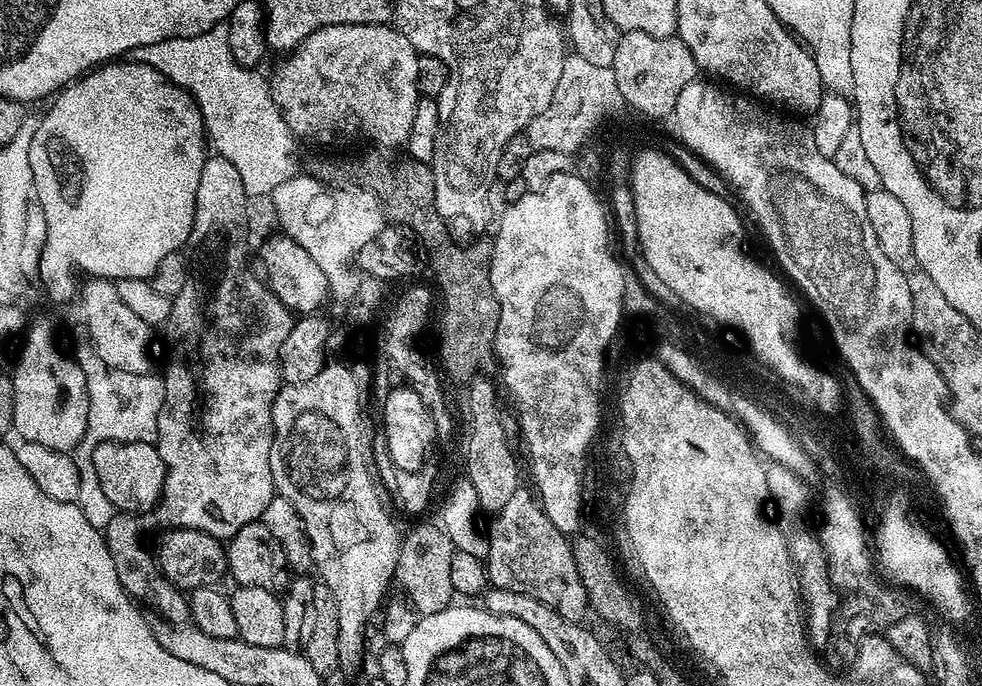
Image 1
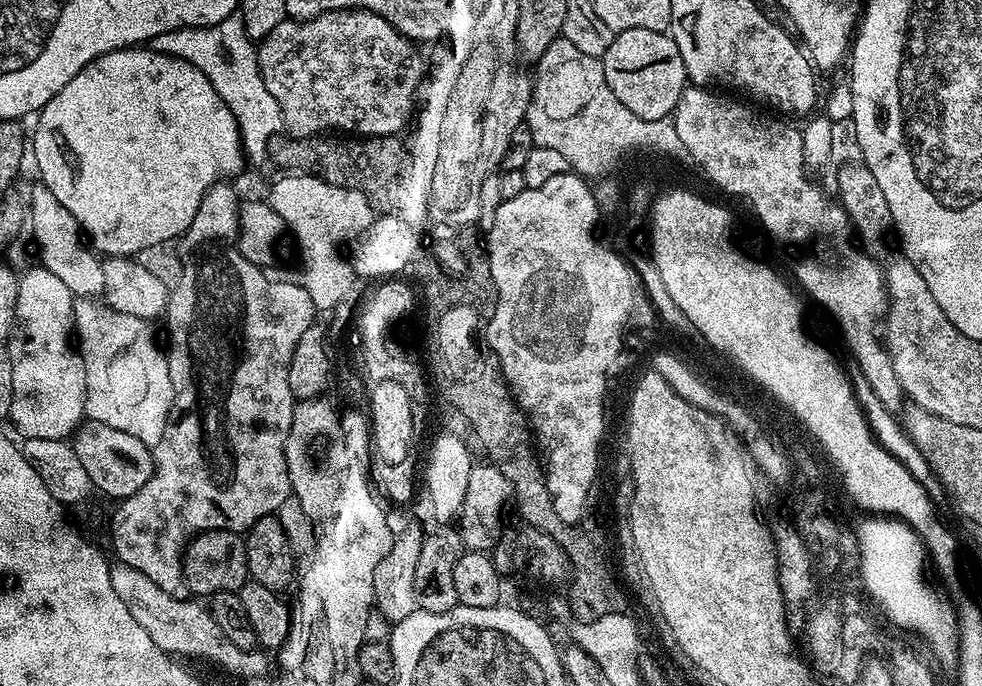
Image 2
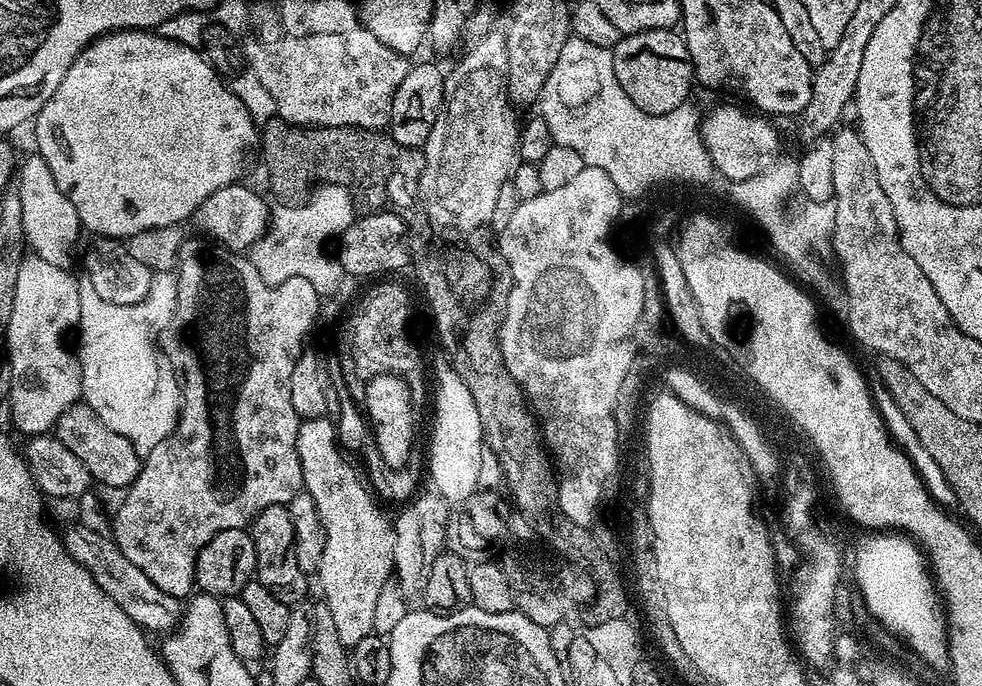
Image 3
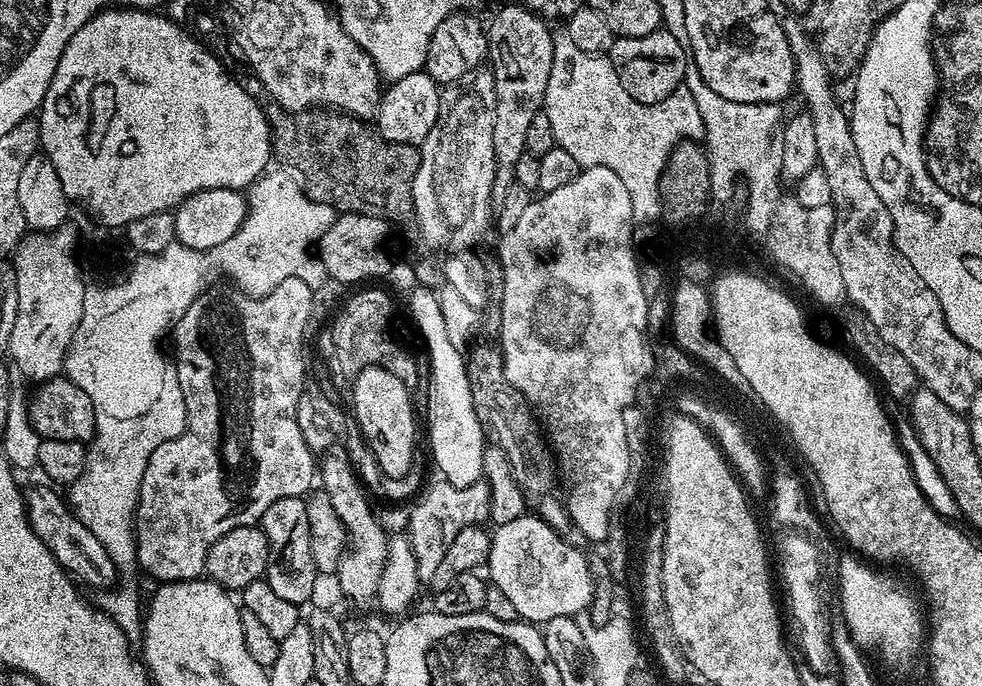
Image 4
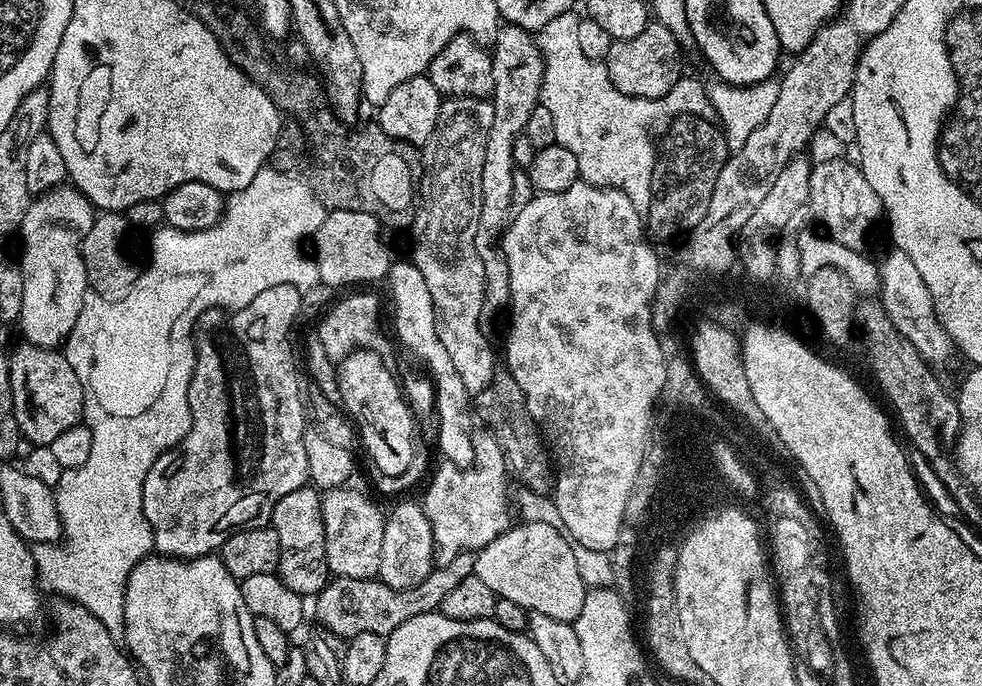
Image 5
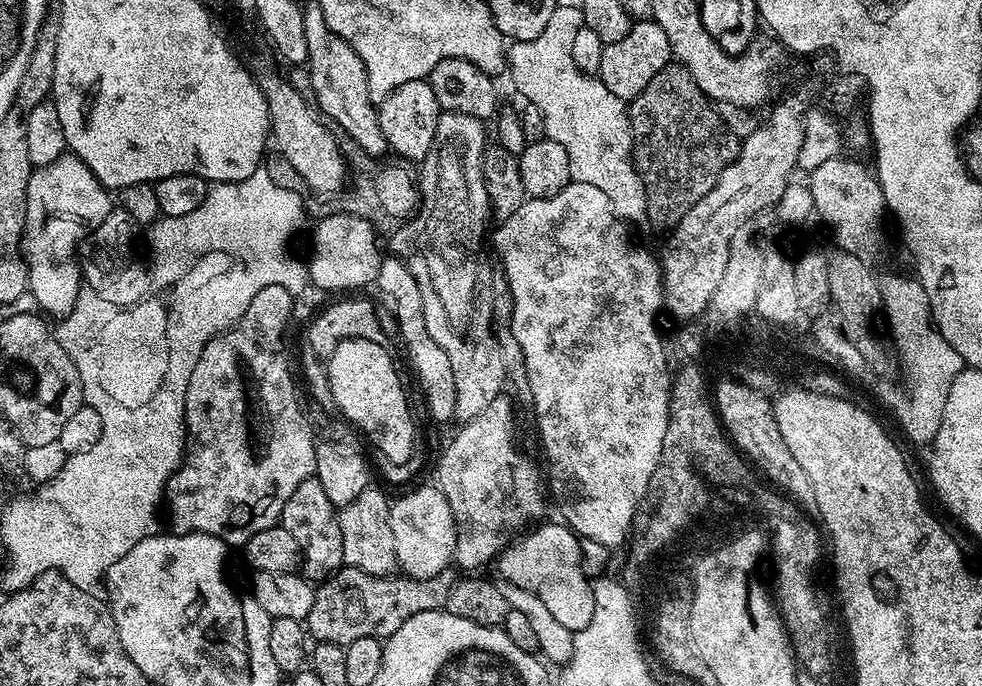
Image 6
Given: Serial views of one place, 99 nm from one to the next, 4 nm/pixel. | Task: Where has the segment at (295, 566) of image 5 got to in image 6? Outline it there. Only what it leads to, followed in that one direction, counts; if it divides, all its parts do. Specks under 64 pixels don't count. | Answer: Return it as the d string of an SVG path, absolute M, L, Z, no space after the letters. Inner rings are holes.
M315 478L302 482L290 498L286 498L286 506L282 506L279 527L290 530L294 542L300 547L300 558L302 561L302 572L307 579L313 582L323 582L332 575L333 572L339 572L344 564L344 555L342 554L342 530L340 529L340 518L337 505L326 498L326 490L322 490L322 482Z

